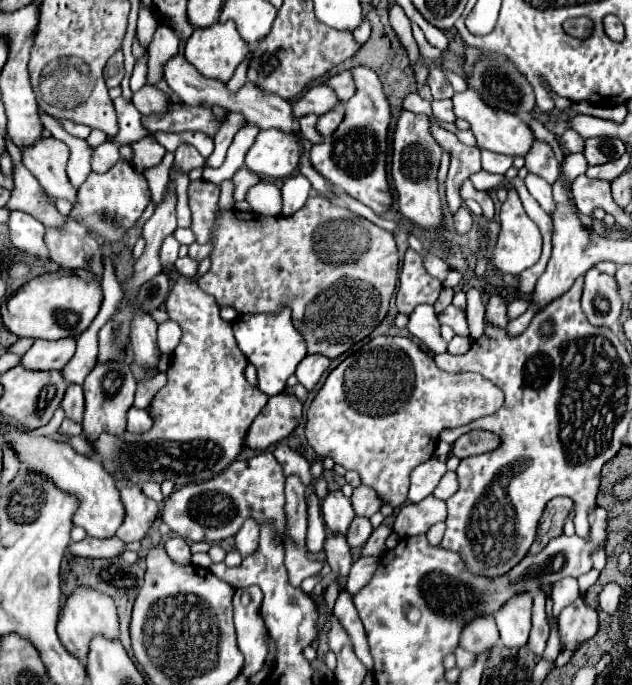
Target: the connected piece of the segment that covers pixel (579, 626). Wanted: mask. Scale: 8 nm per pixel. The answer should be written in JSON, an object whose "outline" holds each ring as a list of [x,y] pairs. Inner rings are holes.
{"outline":[[[580,595],[562,610],[558,625],[560,651],[574,651],[580,643],[594,637],[594,633],[598,631],[598,611],[586,605]]]}

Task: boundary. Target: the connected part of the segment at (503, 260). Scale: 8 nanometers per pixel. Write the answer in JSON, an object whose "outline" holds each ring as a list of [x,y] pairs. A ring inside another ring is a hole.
{"outline":[[[510,189],[508,193],[508,199],[502,203],[502,209],[500,209],[500,235],[498,235],[498,241],[496,241],[496,247],[494,247],[494,253],[492,253],[492,263],[496,267],[498,273],[506,275],[520,275],[524,269],[532,267],[538,259],[540,259],[540,253],[542,253],[542,235],[538,231],[538,227],[526,217],[524,213],[524,207],[520,203],[520,197],[514,189]]]}

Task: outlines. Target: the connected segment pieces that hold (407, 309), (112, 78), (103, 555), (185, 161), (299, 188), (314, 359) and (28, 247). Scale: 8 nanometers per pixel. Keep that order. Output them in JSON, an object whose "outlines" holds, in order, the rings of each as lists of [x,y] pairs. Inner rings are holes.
{"outlines":[[[[408,249],[398,279],[398,295],[396,295],[398,311],[410,315],[422,303],[436,303],[440,291],[442,291],[442,283],[440,279],[432,277],[426,271],[422,263],[422,255],[416,253],[414,249]]],[[[116,51],[104,67],[104,79],[106,79],[106,85],[112,89],[120,85],[122,77],[124,77],[124,55],[122,51]]],[[[86,537],[78,543],[70,543],[68,551],[70,551],[70,555],[84,557],[84,559],[110,559],[124,551],[124,543],[118,537],[112,537],[108,541]]],[[[182,143],[182,145],[176,149],[176,165],[178,165],[178,169],[182,169],[184,173],[188,173],[190,169],[204,167],[204,157],[196,151],[196,147],[192,147],[192,145],[188,145],[188,143]]],[[[296,173],[292,177],[286,177],[282,185],[282,199],[284,199],[282,215],[296,213],[306,203],[308,193],[310,193],[310,181],[304,175]]],[[[316,353],[316,355],[306,355],[298,369],[296,369],[296,377],[298,377],[298,383],[304,385],[308,391],[312,391],[316,387],[316,383],[320,381],[322,373],[330,367],[330,359]]],[[[10,211],[8,219],[8,239],[14,249],[38,257],[40,261],[50,261],[48,247],[44,243],[46,227],[24,211]]]]}

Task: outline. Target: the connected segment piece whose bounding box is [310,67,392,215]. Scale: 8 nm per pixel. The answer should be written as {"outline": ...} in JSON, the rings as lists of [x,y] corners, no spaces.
{"outline":[[[354,67],[354,81],[356,81],[356,95],[344,103],[344,119],[338,125],[338,129],[330,135],[324,137],[322,143],[312,145],[310,159],[316,171],[320,171],[334,187],[342,189],[350,197],[358,199],[360,203],[368,205],[376,215],[382,215],[390,211],[392,207],[392,195],[390,195],[390,185],[388,185],[388,175],[386,175],[386,165],[388,165],[388,129],[390,129],[390,103],[382,91],[382,83],[378,75],[372,69],[366,67]]]}

